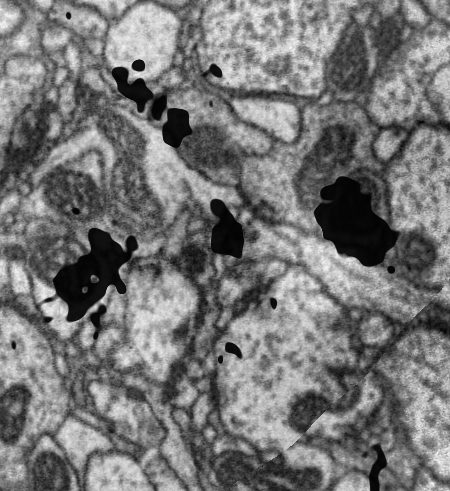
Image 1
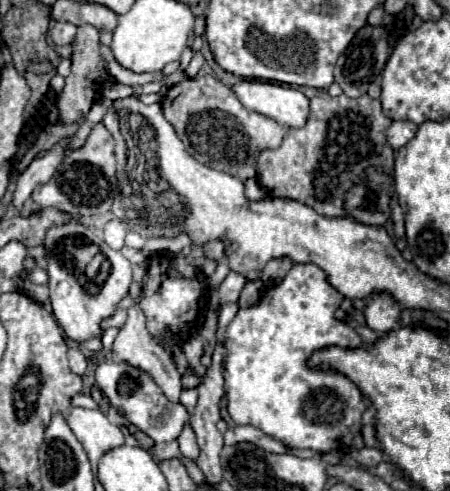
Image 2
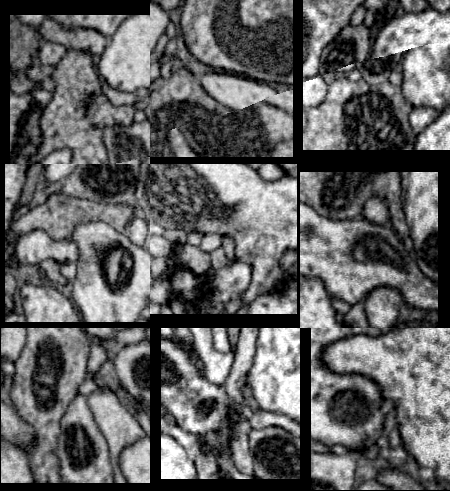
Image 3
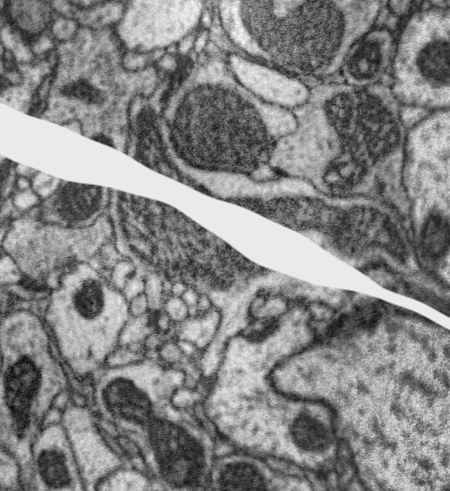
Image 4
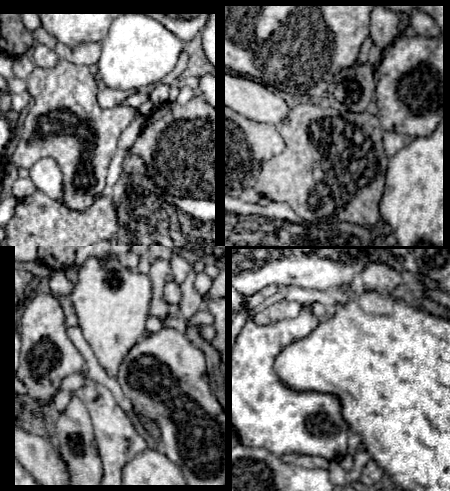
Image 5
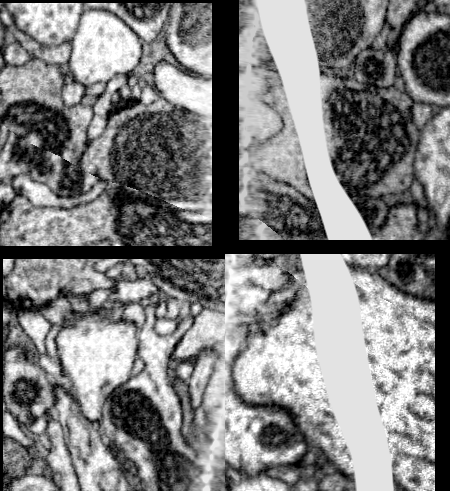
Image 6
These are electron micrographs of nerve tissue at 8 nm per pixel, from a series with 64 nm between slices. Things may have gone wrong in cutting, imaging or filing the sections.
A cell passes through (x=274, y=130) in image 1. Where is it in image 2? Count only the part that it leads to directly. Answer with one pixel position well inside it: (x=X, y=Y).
(x=283, y=103)

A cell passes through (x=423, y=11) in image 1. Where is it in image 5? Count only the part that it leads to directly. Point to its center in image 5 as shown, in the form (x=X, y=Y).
(x=421, y=22)

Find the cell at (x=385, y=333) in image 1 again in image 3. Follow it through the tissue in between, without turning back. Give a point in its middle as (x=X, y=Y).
(x=383, y=306)

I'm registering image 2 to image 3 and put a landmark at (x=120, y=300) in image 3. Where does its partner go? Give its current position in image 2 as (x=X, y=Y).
(x=97, y=309)

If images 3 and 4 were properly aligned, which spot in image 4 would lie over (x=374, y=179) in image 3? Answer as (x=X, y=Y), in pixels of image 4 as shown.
(x=378, y=153)

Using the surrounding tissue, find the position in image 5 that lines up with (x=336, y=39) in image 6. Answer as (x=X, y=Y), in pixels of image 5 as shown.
(x=310, y=68)

